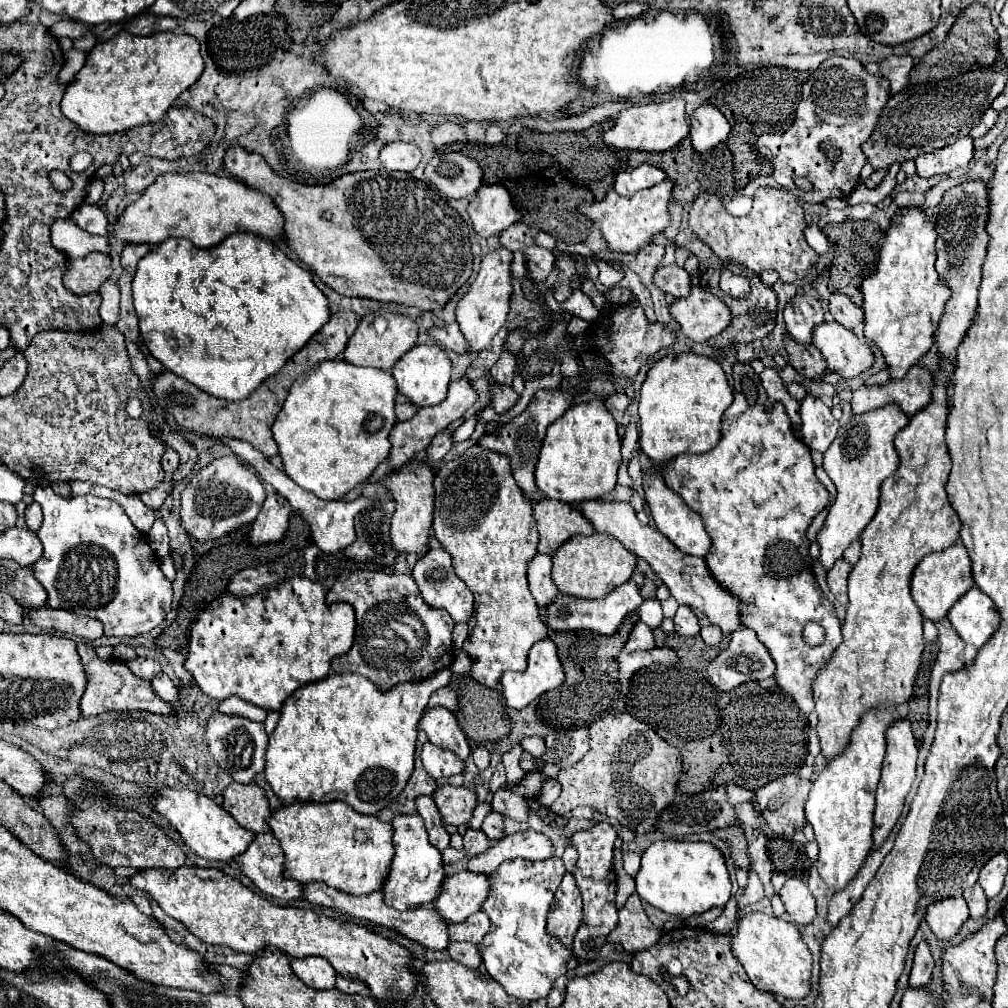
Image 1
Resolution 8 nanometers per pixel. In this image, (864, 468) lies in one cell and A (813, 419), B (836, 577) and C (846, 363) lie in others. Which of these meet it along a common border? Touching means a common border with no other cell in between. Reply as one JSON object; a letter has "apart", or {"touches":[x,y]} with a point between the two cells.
{"A":{"touches":[833,439]},"B":{"touches":[834,562]},"C":"apart"}

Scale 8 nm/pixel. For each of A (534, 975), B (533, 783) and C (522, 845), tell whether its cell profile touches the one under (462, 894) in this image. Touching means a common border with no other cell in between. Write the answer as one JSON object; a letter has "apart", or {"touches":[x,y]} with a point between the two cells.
{"A":{"touches":[487,893]},"B":"apart","C":{"touches":[476,872]}}

